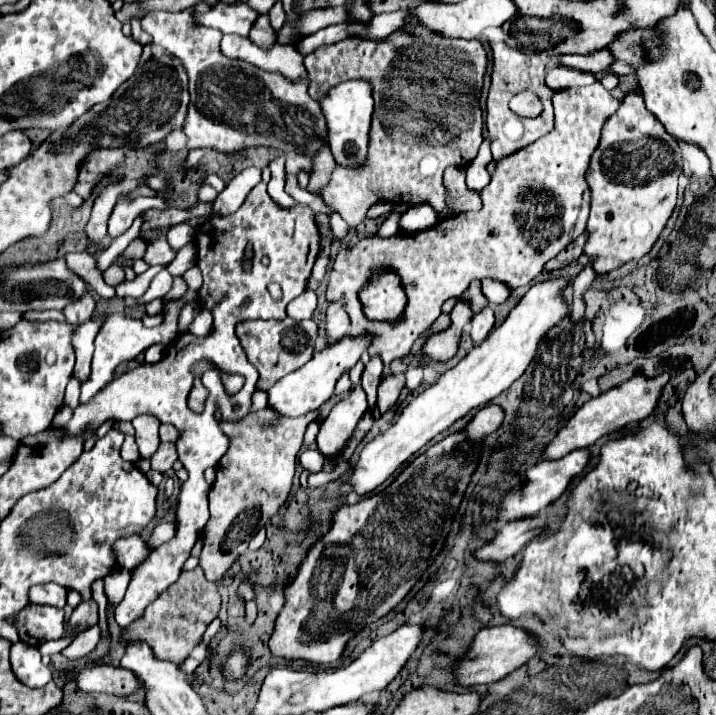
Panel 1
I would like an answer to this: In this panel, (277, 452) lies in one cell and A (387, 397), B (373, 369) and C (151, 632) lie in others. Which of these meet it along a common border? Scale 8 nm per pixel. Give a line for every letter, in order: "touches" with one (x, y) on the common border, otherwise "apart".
A: apart
B: apart
C: touches (204, 574)

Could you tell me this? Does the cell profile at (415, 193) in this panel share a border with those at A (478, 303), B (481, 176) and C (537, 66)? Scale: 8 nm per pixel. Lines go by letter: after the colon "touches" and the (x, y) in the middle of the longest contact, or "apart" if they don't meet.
A: apart
B: touches (477, 151)
C: touches (484, 126)

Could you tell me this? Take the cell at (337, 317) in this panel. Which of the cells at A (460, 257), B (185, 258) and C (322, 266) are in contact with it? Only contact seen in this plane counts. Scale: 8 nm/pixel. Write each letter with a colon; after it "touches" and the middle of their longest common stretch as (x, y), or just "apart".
A: touches (345, 312)
B: apart
C: apart

